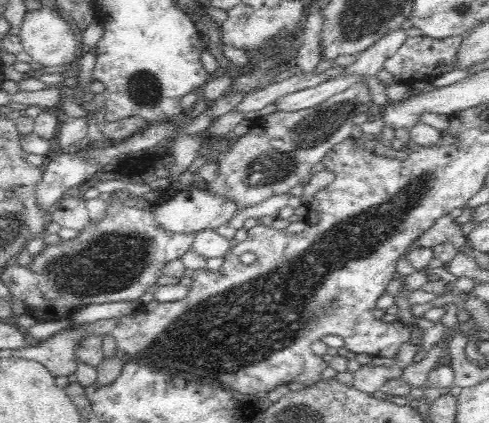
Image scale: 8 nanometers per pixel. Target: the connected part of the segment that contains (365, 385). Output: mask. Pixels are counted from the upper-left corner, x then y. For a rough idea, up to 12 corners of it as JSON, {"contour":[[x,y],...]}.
{"contour":[[406,364],[362,365],[353,372],[353,388],[368,395],[386,380],[398,378]]}

